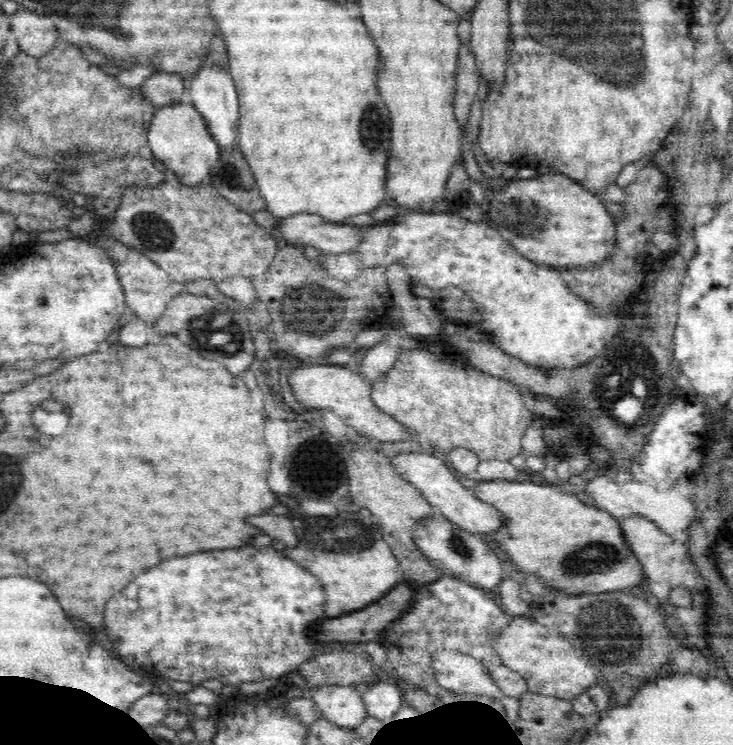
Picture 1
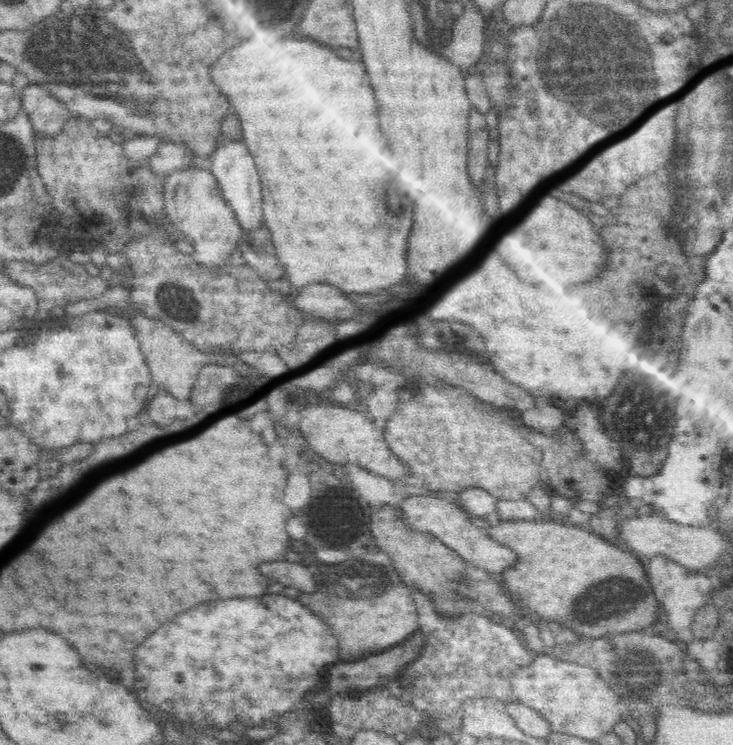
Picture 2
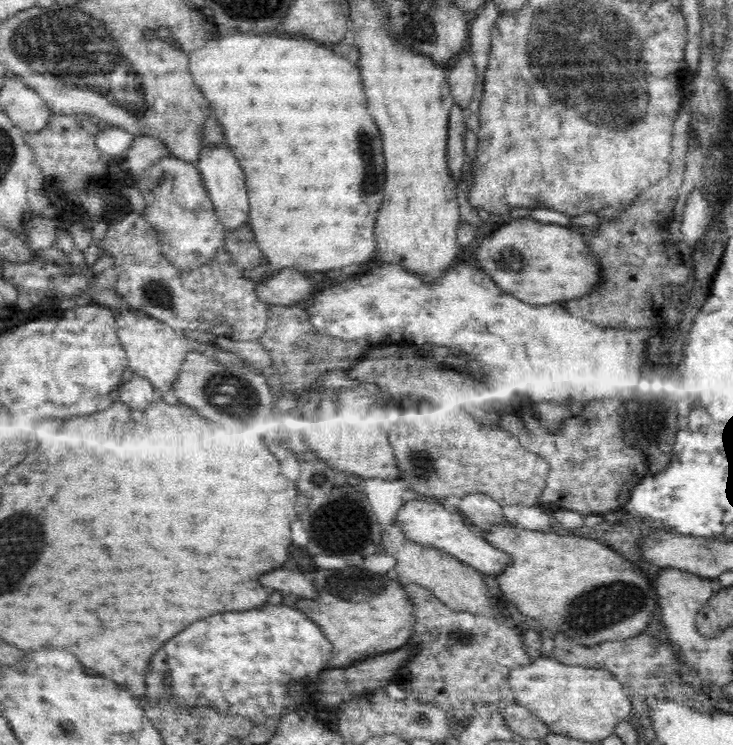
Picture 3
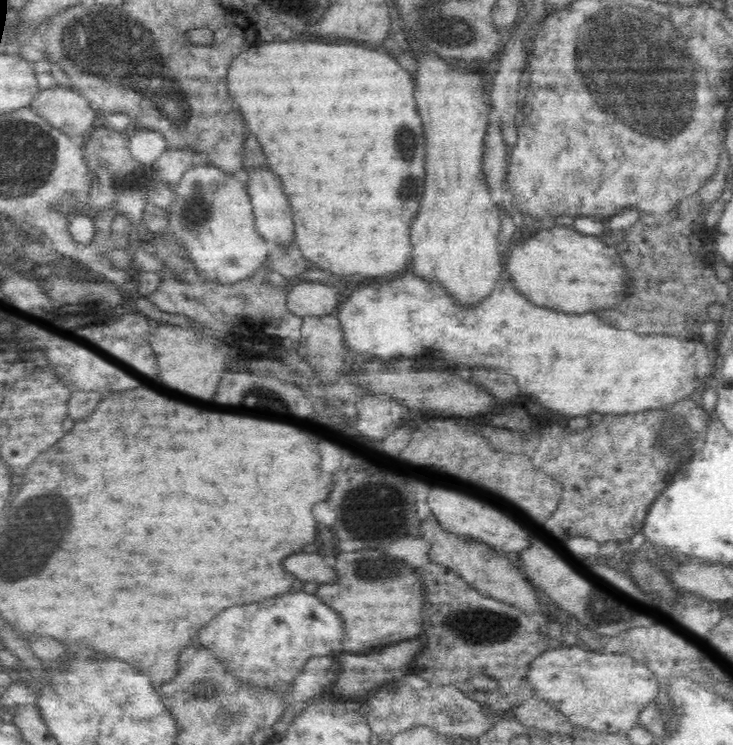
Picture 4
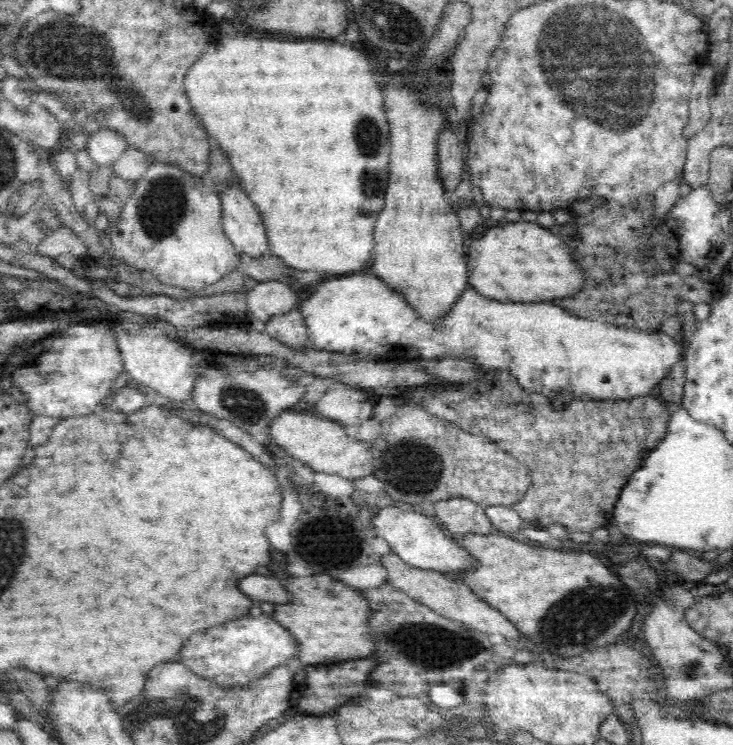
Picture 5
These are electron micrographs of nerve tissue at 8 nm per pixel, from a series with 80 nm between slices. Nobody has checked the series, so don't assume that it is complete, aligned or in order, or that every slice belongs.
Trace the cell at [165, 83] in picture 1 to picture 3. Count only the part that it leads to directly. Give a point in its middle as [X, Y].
[144, 151]

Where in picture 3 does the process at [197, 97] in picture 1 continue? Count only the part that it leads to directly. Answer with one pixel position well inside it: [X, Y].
[223, 178]

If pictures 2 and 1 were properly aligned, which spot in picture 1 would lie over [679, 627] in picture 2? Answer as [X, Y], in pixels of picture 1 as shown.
[652, 594]

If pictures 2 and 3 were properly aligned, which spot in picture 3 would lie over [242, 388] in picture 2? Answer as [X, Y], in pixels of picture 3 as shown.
[222, 371]

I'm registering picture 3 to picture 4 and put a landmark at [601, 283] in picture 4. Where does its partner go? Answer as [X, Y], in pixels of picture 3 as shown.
[561, 274]

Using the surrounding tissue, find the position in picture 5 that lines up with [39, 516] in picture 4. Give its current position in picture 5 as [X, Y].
[2, 538]

